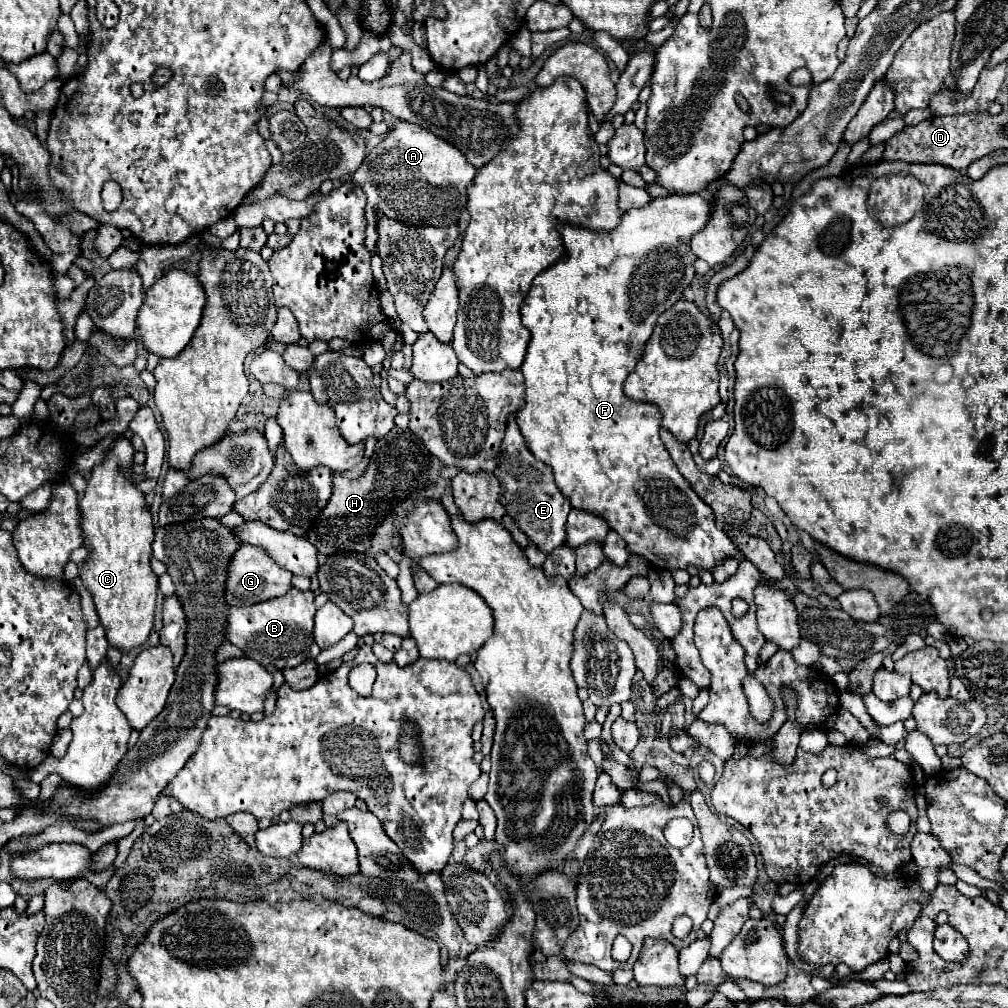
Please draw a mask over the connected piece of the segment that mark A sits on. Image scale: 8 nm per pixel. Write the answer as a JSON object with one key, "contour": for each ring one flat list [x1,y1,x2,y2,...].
{"contour":[[395,121,387,137,373,147,365,161,361,163,361,169,357,169,352,175,352,182,361,185,361,189,367,195,367,211,383,211,387,217,409,223,409,225,431,225,431,227,445,227,459,223,465,217,465,205,467,205,467,185,473,181,475,169,465,161,465,155,449,145,445,139,437,137,435,133,423,129,421,125,407,123,407,121]]}

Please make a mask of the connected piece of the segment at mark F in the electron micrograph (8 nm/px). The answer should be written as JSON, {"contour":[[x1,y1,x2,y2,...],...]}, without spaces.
{"contour":[[667,195,667,197,657,197,657,199,651,199,649,205,641,207,641,209,629,209,623,213,623,219,621,219,621,225,617,225,617,229,611,229,609,233,605,231,593,231,593,229,585,229,585,227,575,227,575,225,559,225,559,233,561,233,561,239,563,239,563,245,565,245,565,257,559,259,559,263,551,265,549,269,541,271,535,279,533,279,533,285,531,285,531,291,527,293,523,305,521,305,521,321,523,325,531,331,531,341,529,341,529,347,527,347,527,357,521,365,521,371,525,375,525,405,517,411,517,425,527,441,527,447,529,451,539,459,543,461,545,465,549,465,555,473,555,483,557,487,561,489,561,493,565,497,571,499,571,505,575,509,583,509,583,511,589,511,589,513,595,513,603,519,609,521,611,529,615,529,623,541,627,543,627,551,629,553,637,553,641,557,645,557,651,567,655,569,685,569,687,565,695,565,699,569,713,569,717,561,721,561,723,557,727,555,737,555,737,547,733,545,733,541,715,527,715,521,713,521,713,511,709,509,709,505,705,505,697,493,691,489,691,485,681,477,681,473,677,471,677,467,673,465,673,459,669,457,663,441,660,437,661,429,661,411,657,405,653,403,641,403,641,401,633,401,633,399,627,399,625,393,623,393,623,381,625,377,631,373,631,369,637,365,639,357,643,355,643,347,647,343,647,339,651,337,653,333,653,327,655,327,655,321,657,317,667,311,669,307,673,307,681,297,683,297,683,289,691,283,695,271,693,271,693,261,695,261,695,255,689,247,689,241,695,233,699,233,705,223,709,221,709,213,711,213,711,207,709,207,709,201,703,199,701,195]]}

